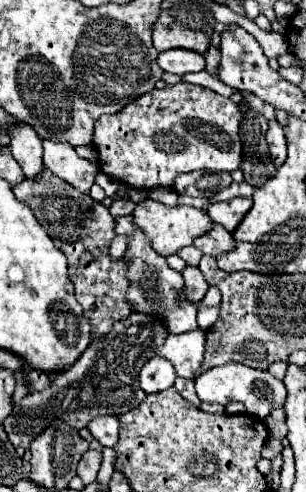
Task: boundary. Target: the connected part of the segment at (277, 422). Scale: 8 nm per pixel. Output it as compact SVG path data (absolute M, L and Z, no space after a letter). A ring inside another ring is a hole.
M276 408L276 410L268 416L268 420L264 420L264 424L268 426L270 436L274 436L274 438L278 438L278 440L286 438L288 428L286 428L286 420L284 420L284 410L282 410L282 408Z

